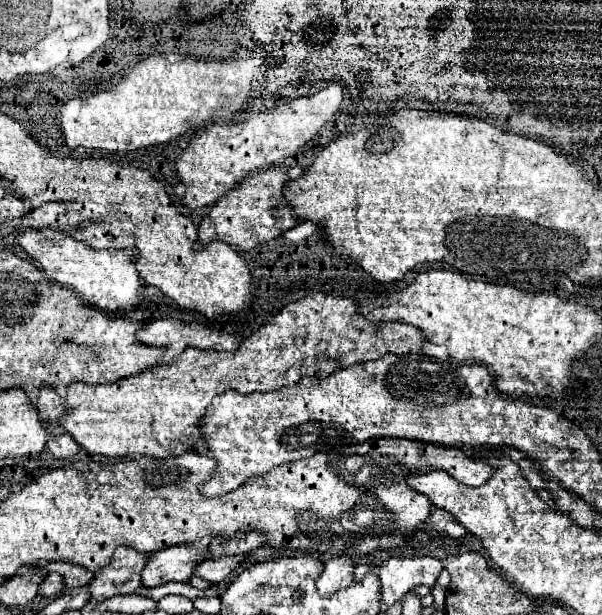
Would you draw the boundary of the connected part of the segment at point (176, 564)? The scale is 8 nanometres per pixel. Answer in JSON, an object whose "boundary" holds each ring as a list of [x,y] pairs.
{"boundary":[[[218,535],[202,537],[198,541],[174,545],[164,551],[152,553],[148,565],[142,571],[142,585],[158,587],[168,581],[188,583],[194,575],[194,567],[208,559],[208,545],[214,539],[218,539]]]}

